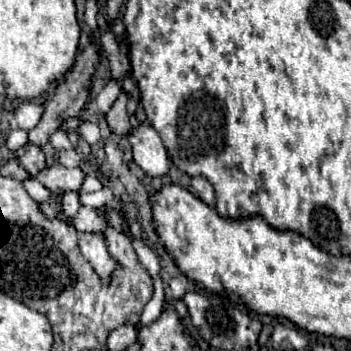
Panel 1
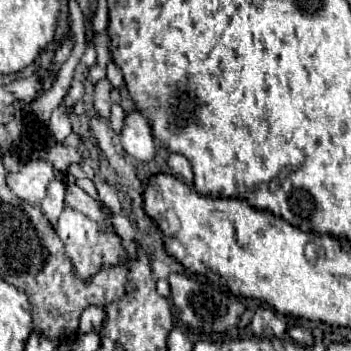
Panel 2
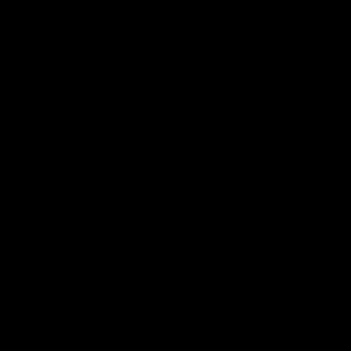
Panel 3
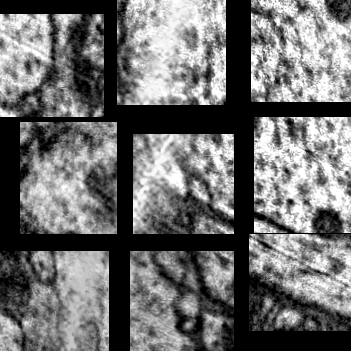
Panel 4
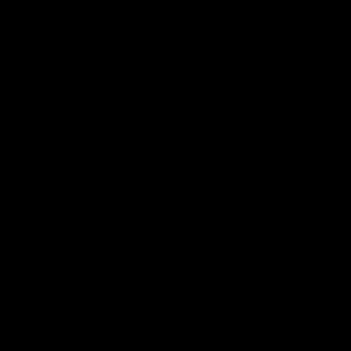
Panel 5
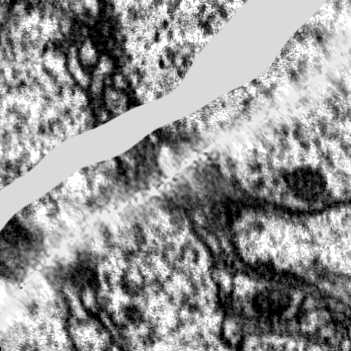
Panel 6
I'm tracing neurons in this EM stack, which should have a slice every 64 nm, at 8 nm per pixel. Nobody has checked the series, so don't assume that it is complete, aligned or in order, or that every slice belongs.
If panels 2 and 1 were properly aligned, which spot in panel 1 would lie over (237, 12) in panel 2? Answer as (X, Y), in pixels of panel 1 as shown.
(252, 30)

